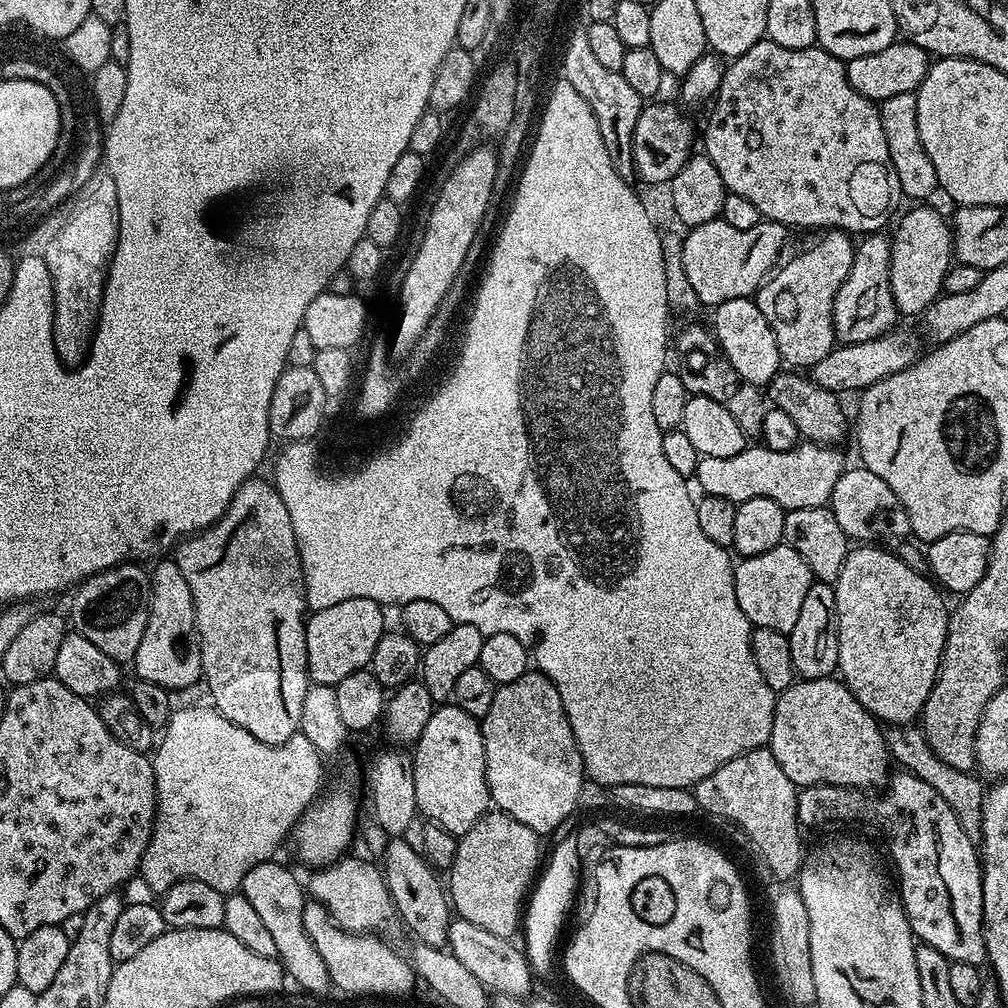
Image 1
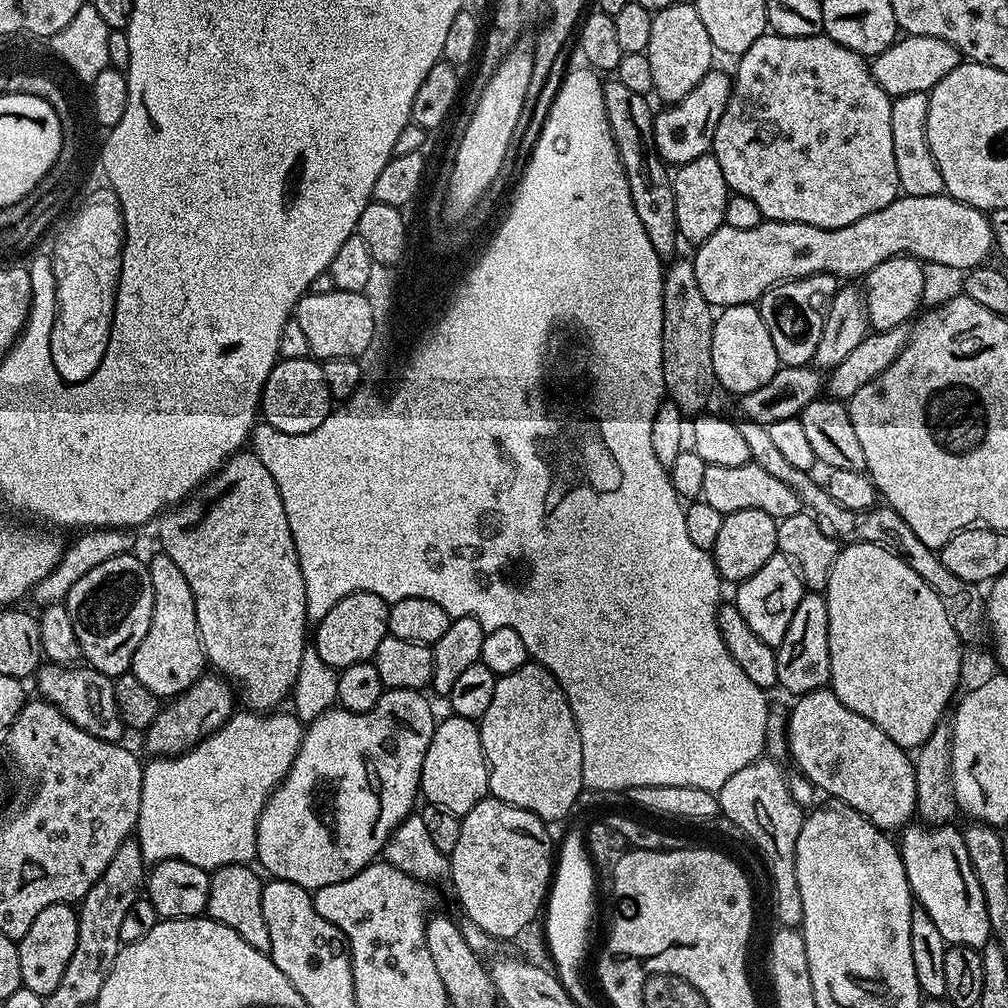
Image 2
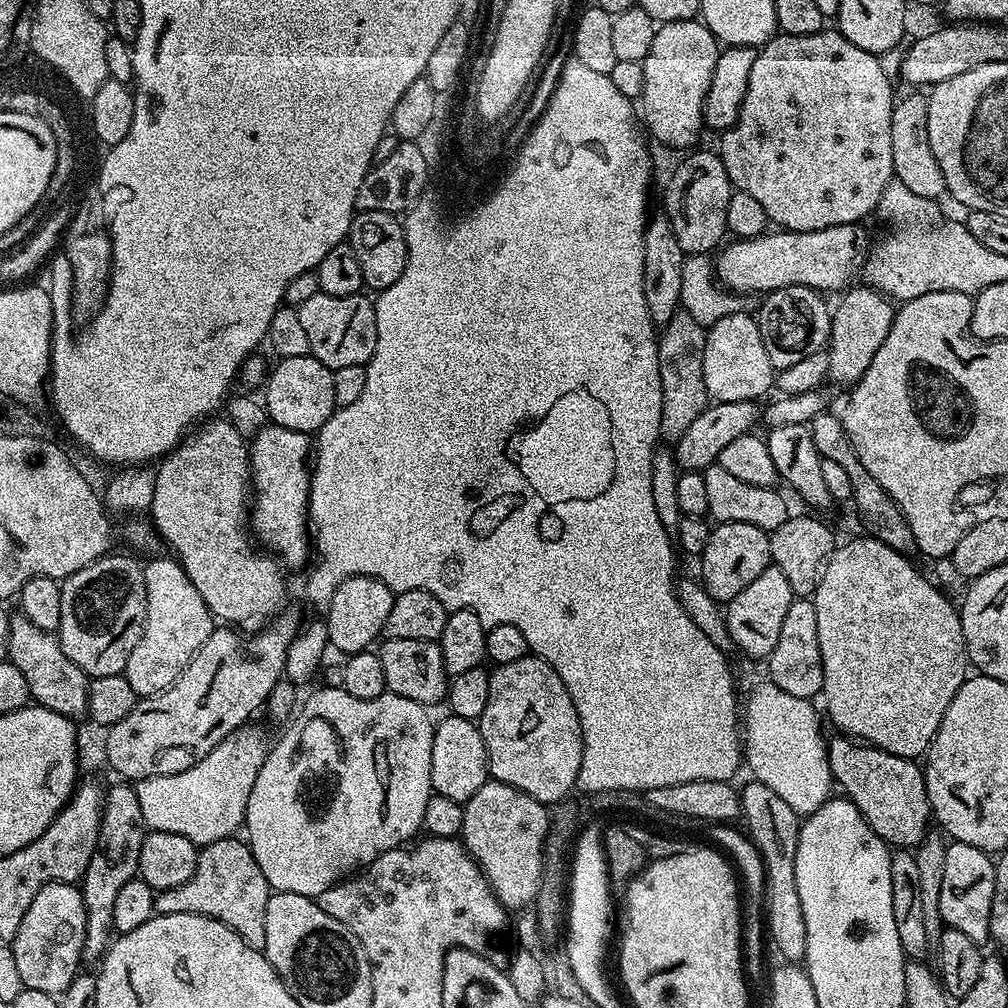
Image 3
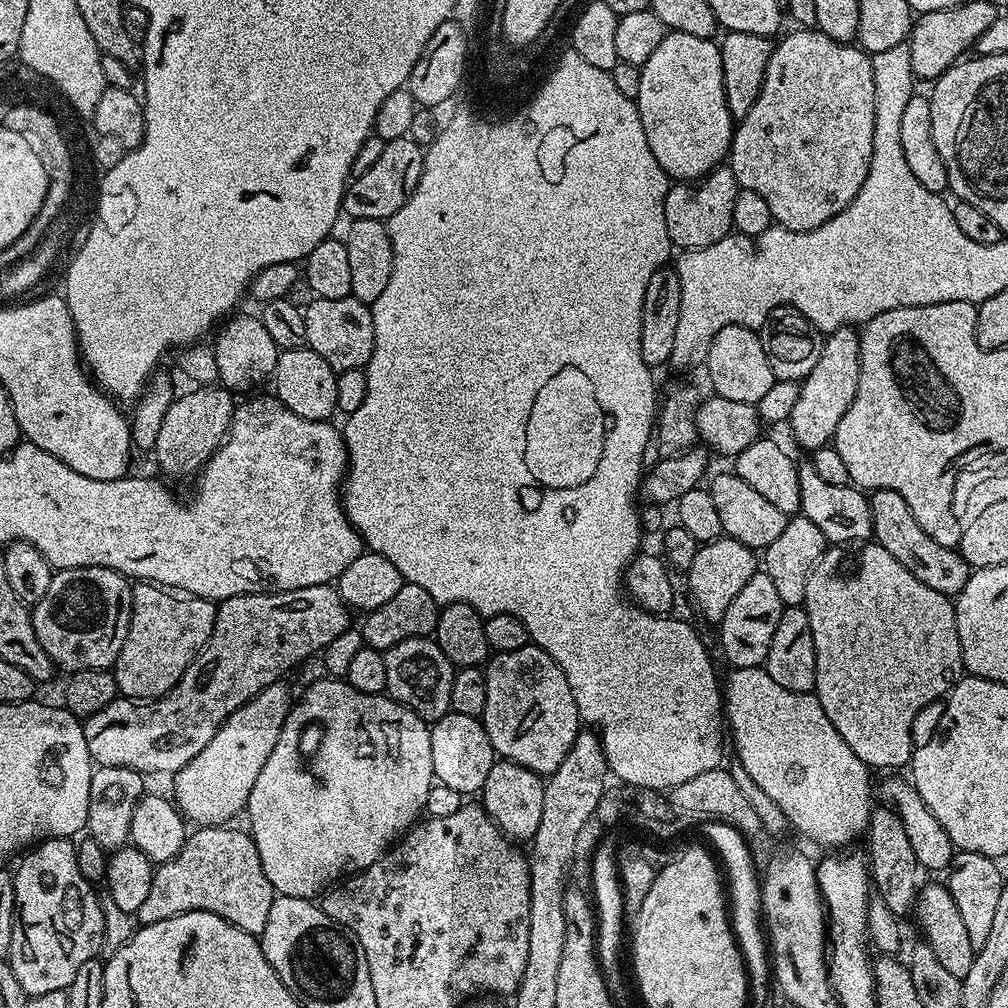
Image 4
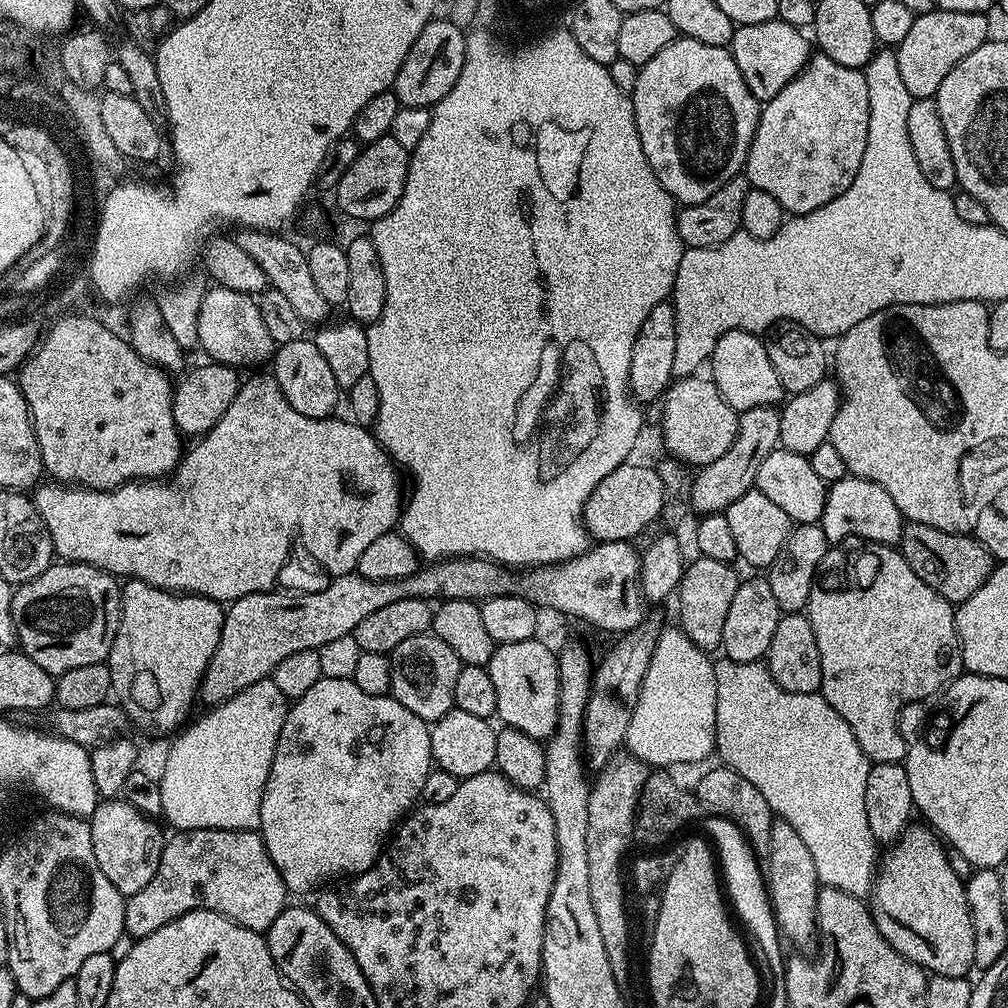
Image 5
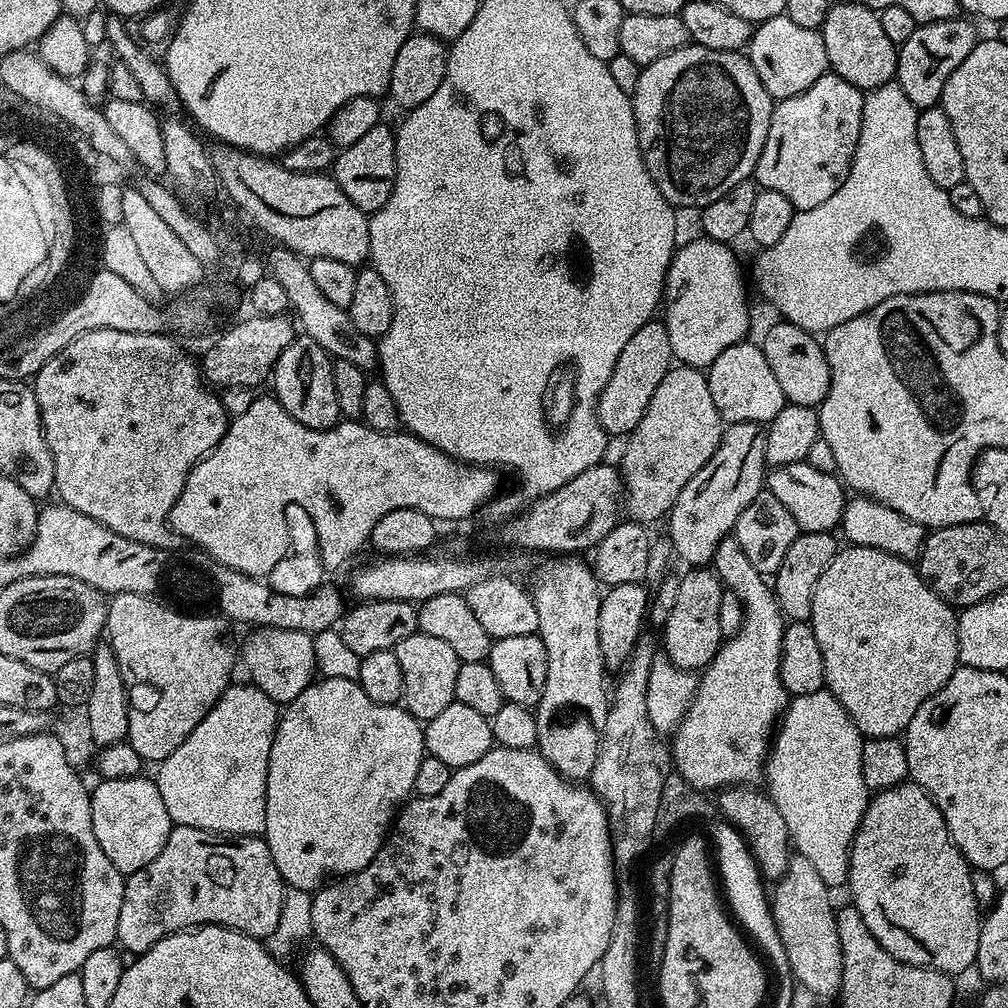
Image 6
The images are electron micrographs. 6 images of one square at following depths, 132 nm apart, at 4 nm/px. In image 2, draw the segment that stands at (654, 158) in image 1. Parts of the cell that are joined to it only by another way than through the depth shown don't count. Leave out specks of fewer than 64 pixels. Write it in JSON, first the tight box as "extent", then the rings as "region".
{"extent":[652,70,733,166],"region":[[[719,70],[707,72],[676,104],[665,107],[665,112],[657,111],[655,113],[652,125],[654,126],[654,143],[656,144],[656,153],[669,166],[679,166],[686,162],[694,162],[694,158],[709,155],[712,151],[714,142],[714,130],[718,130],[718,122],[722,122],[722,114],[726,114],[728,103],[732,97],[733,77],[728,76]]]}

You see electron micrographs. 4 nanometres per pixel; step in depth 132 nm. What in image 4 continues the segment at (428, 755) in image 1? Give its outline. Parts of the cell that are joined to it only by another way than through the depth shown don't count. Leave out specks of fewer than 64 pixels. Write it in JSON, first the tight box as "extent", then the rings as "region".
{"extent":[430,710,498,794],"region":[[[450,710],[440,720],[435,721],[431,725],[431,729],[430,758],[434,758],[433,777],[439,783],[450,786],[450,790],[458,790],[462,794],[469,794],[468,792],[479,793],[486,782],[486,774],[490,774],[490,766],[494,766],[498,759],[483,723],[470,714],[458,714]]]}

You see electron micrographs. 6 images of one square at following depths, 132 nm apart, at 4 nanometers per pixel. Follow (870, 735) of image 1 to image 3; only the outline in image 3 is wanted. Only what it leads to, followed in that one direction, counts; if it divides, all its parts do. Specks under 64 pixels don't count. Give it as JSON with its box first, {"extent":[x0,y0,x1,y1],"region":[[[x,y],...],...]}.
{"extent":[827,734,930,850],"region":[[[843,734],[827,741],[832,779],[843,795],[866,818],[866,822],[890,846],[900,850],[915,849],[930,828],[930,809],[924,769],[916,760],[907,760],[870,744],[857,742]]]}

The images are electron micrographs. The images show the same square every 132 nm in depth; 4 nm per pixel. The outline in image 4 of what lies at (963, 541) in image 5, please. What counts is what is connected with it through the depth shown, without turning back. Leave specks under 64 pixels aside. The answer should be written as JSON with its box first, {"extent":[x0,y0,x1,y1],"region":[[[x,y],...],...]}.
{"extent":[868,488,970,598],"region":[[[885,488],[875,489],[868,500],[868,514],[872,518],[875,543],[880,544],[882,550],[894,554],[894,558],[898,558],[898,562],[902,562],[902,566],[906,566],[906,570],[910,570],[910,574],[918,578],[918,582],[926,582],[930,590],[938,590],[938,594],[949,598],[956,597],[962,586],[966,586],[970,569],[962,554],[956,548],[938,546],[938,542],[934,542],[934,538],[930,538],[930,534],[926,534],[926,530],[918,526],[902,494]]]}

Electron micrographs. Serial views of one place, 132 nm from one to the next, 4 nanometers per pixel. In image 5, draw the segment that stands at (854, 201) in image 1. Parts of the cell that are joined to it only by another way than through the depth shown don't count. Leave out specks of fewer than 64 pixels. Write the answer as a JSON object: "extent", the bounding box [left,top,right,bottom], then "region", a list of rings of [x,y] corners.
{"extent":[744,54,870,216],"region":[[[823,54],[813,55],[809,59],[808,65],[789,84],[782,86],[782,90],[778,90],[778,94],[774,94],[772,100],[767,101],[761,107],[760,121],[748,151],[748,160],[744,163],[744,172],[747,175],[749,185],[758,190],[766,190],[766,194],[772,195],[783,206],[785,213],[792,216],[810,214],[814,210],[818,210],[818,206],[826,206],[826,202],[834,202],[834,198],[842,195],[850,186],[850,182],[854,182],[854,174],[858,174],[858,166],[862,166],[862,154],[866,154],[866,134],[869,130],[870,93],[866,91],[866,78],[863,71],[850,66],[838,66],[838,62],[834,62],[834,58]]]}

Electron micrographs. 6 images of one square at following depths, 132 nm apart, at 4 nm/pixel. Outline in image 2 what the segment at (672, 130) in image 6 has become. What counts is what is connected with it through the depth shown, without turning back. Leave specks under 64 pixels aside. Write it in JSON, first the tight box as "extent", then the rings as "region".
{"extent":[647,2,714,106],"region":[[[678,2],[674,6],[659,9],[653,15],[647,53],[650,71],[654,74],[655,95],[660,95],[668,106],[686,98],[686,94],[690,94],[690,90],[702,82],[705,74],[713,71],[714,49],[710,34],[706,34],[706,26],[702,26],[702,18],[698,18],[695,3]]]}

